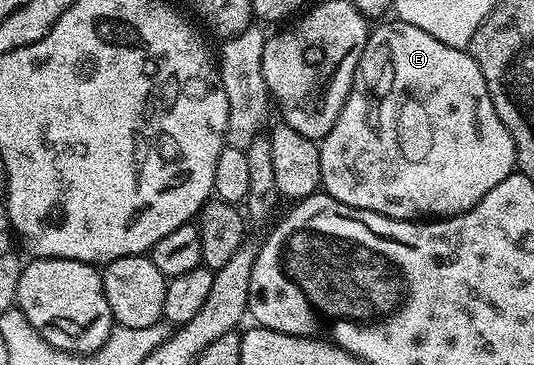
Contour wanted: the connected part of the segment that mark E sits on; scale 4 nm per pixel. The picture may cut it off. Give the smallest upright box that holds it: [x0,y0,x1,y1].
[319,21,517,221]

